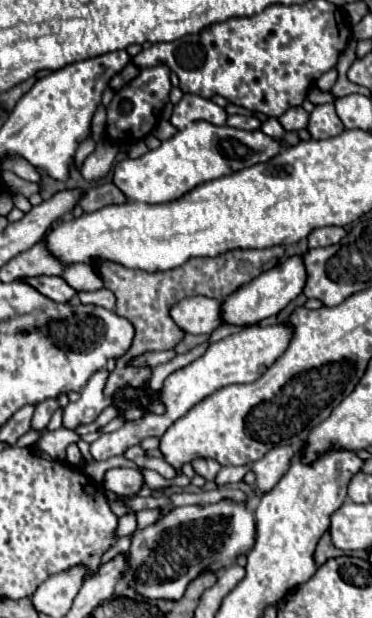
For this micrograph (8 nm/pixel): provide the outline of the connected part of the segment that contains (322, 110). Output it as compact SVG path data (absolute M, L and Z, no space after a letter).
M330 103L316 105L314 111L310 113L308 131L310 131L312 139L328 139L328 137L340 135L344 131L344 125L342 125L340 117L336 115L334 105L330 105Z

